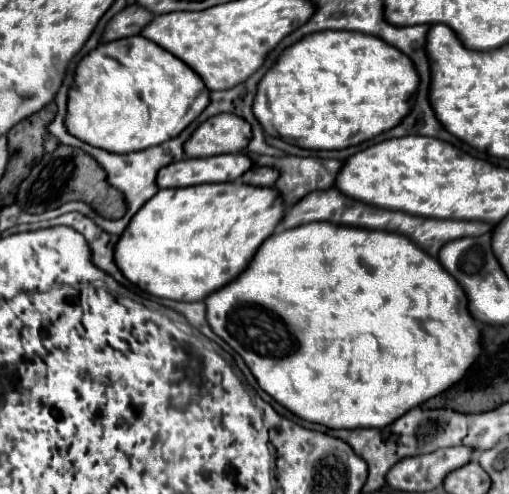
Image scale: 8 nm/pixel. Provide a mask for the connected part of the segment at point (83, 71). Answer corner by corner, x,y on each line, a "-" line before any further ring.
141,35
101,43
75,67
65,127
79,141
111,151
133,153
177,137
205,107
209,89
183,61

